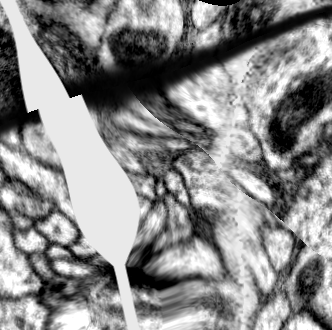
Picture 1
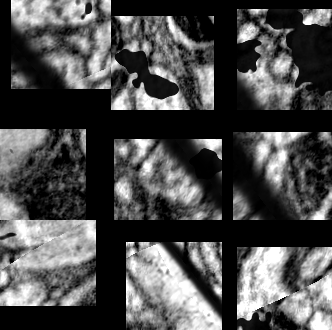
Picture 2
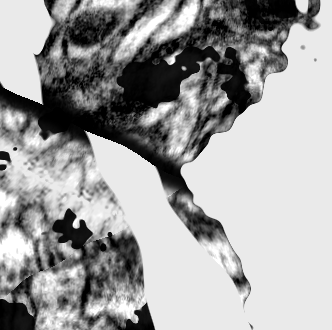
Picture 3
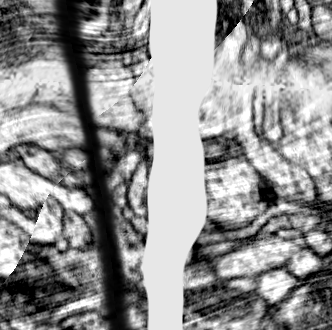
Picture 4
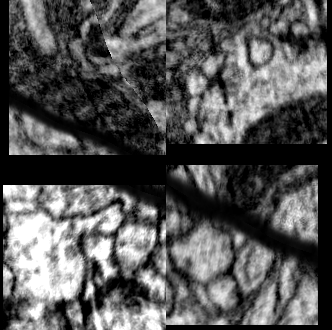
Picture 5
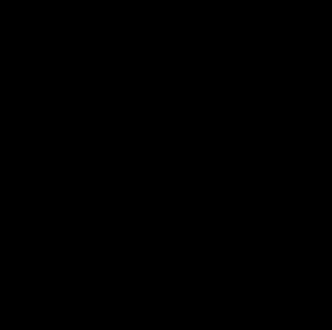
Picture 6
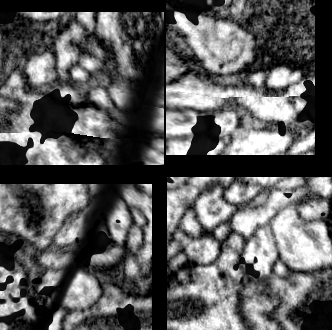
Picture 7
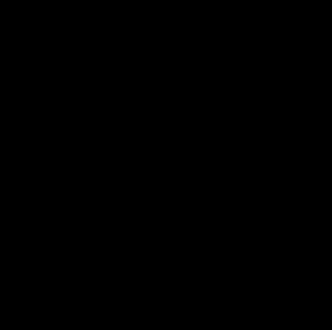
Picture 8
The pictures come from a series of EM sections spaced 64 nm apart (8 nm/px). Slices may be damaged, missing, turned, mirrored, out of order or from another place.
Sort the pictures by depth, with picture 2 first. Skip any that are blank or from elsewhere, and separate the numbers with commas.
2, 4, 7, 1, 3, 5

